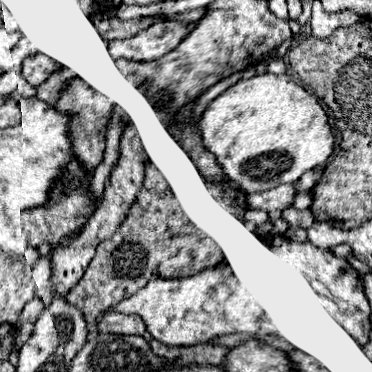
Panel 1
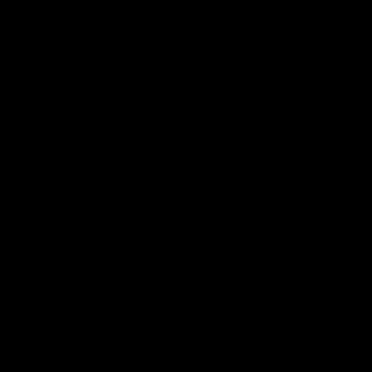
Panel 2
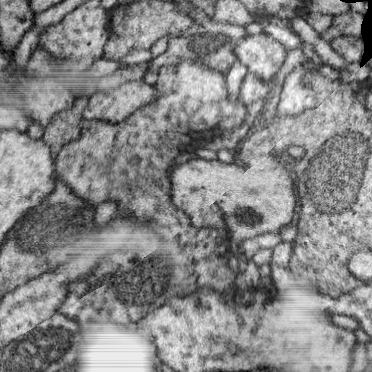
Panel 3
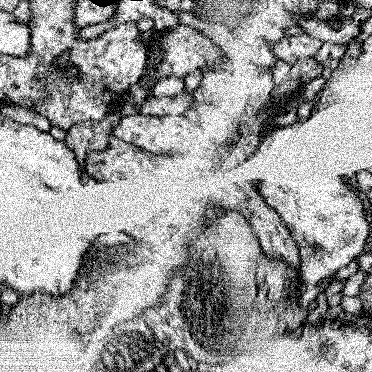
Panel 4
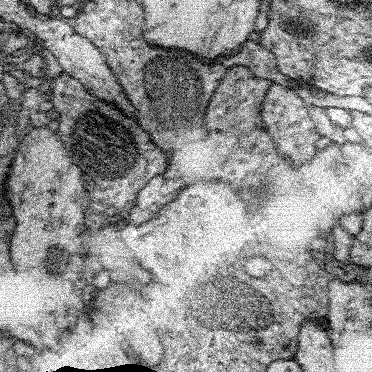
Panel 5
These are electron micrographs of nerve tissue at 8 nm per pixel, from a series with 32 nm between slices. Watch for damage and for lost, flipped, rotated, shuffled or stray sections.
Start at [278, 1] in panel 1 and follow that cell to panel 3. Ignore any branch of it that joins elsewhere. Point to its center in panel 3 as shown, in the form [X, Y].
[236, 75]

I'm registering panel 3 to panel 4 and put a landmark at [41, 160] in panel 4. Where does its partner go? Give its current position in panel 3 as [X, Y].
[11, 165]

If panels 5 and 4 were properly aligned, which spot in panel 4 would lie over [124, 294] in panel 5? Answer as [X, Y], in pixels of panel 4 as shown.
[367, 285]

